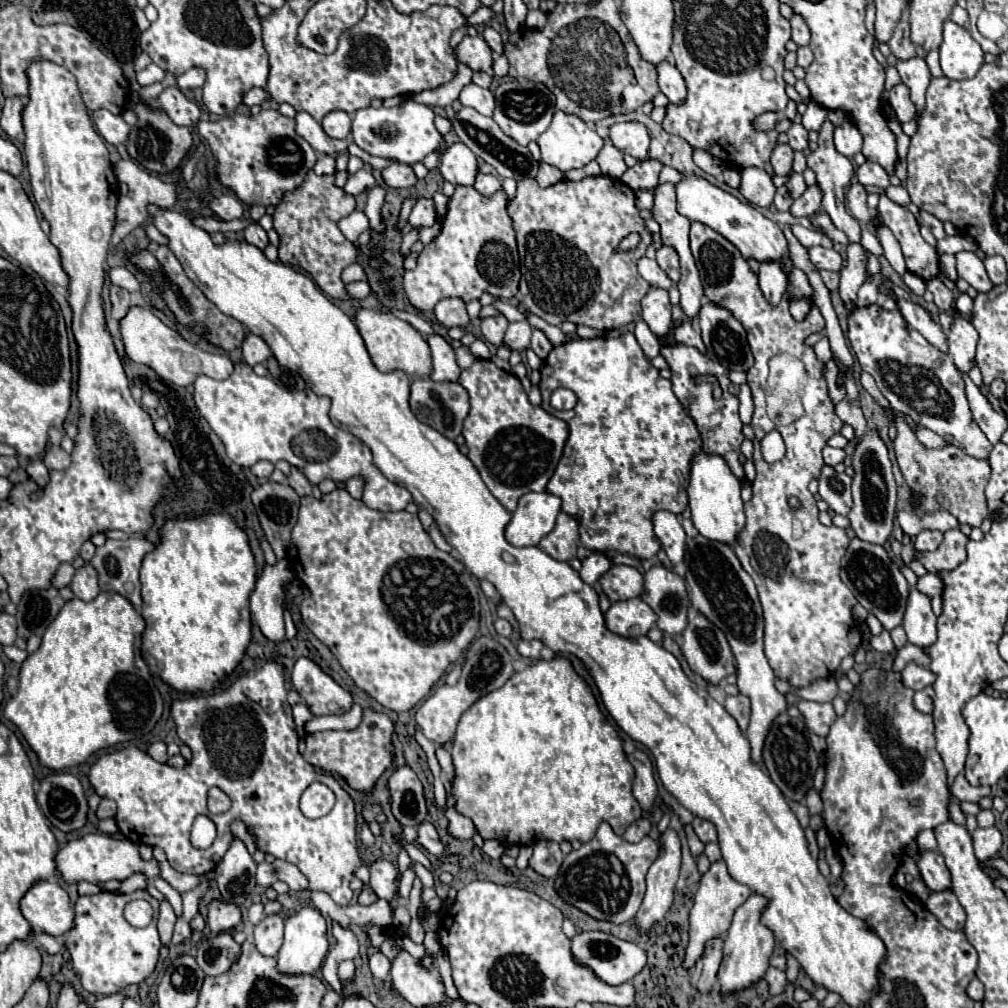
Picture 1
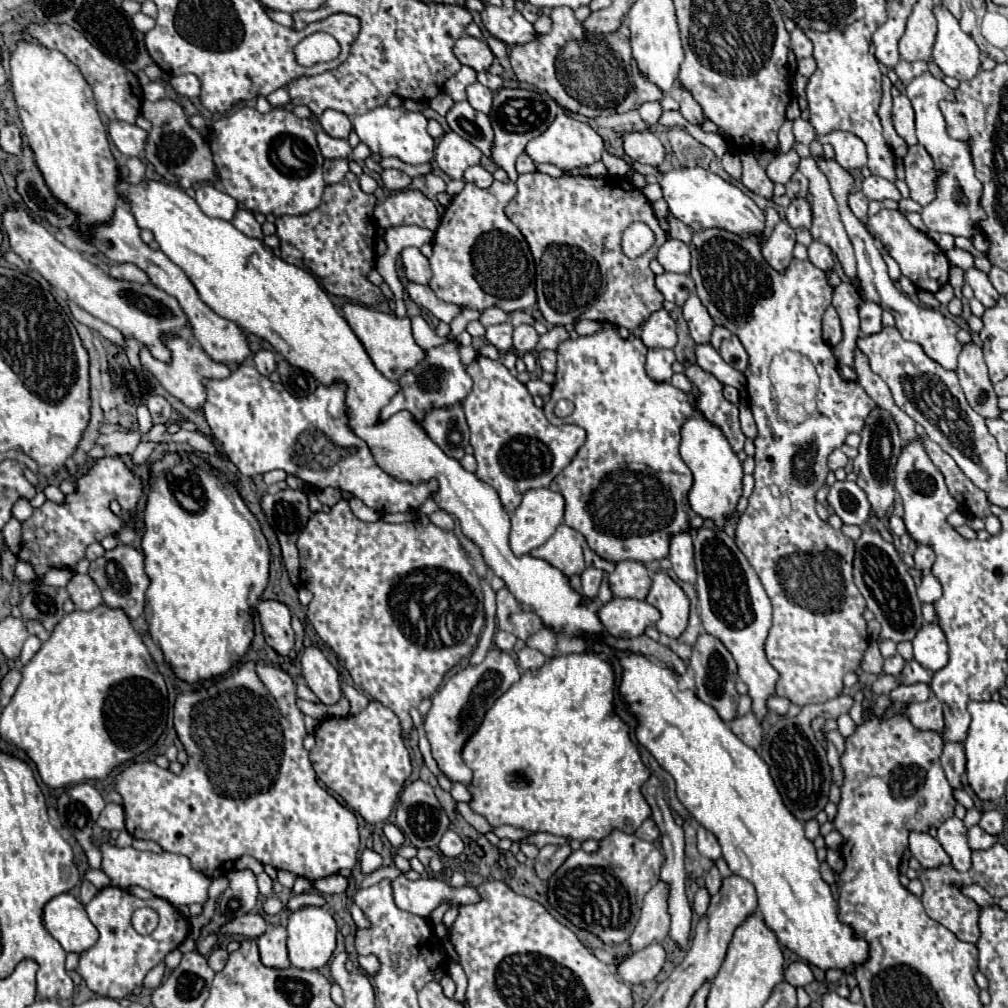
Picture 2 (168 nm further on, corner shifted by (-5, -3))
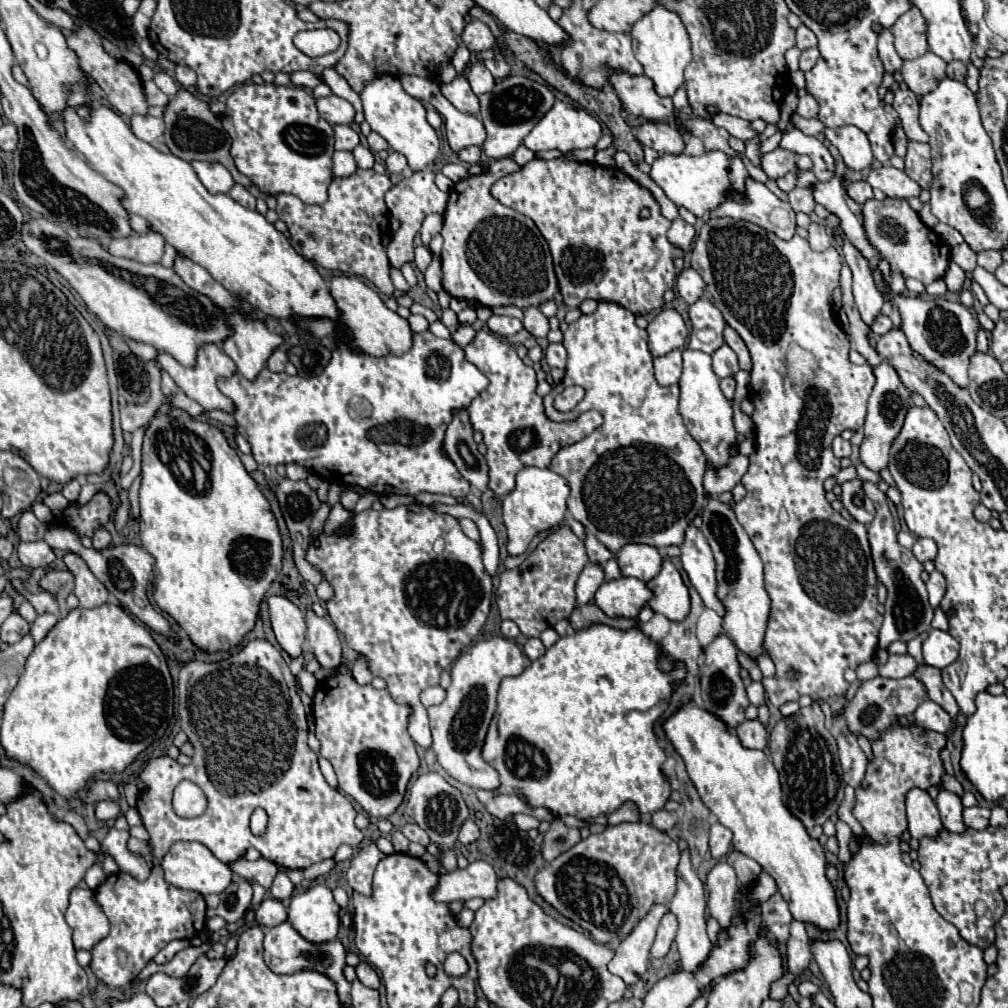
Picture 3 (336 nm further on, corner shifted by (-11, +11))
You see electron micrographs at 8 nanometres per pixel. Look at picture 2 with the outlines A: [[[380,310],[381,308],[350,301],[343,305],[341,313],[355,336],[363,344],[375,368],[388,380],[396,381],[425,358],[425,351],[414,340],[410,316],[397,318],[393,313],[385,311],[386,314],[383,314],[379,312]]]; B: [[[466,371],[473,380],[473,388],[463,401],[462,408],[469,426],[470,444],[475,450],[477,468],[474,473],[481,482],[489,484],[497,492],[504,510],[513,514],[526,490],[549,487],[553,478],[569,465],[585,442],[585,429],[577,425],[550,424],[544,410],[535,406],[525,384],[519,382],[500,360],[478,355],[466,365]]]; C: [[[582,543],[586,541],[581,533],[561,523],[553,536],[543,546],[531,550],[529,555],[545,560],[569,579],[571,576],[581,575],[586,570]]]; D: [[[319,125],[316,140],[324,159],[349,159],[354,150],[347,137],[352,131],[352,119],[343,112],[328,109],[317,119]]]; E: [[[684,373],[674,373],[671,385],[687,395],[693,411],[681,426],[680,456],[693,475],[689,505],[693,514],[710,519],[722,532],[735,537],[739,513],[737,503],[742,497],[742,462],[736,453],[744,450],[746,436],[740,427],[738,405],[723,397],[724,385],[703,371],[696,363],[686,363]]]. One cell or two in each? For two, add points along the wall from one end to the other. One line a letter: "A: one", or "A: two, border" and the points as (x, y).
A: one
B: one
C: one
D: two, border (319, 128), (333, 137), (346, 139)
E: two, border (683, 373), (698, 390), (696, 407), (720, 429), (735, 453)

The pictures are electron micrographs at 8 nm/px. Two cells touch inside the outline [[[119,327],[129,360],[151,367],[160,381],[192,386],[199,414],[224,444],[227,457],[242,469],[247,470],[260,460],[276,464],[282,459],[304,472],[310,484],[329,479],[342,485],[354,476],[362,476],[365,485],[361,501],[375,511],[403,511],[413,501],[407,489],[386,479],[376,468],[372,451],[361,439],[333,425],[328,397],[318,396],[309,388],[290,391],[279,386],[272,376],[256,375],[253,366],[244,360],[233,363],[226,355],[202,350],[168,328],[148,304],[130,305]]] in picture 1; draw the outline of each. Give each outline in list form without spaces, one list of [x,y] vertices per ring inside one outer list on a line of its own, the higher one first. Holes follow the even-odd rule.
[[[130,305],[127,313],[119,321],[119,331],[127,358],[140,365],[151,367],[160,381],[176,384],[179,387],[192,386],[196,377],[205,375],[212,379],[224,380],[231,377],[235,363],[226,355],[206,352],[168,328],[156,314],[146,306]]]
[[[239,360],[228,379],[200,375],[192,384],[193,402],[199,414],[208,421],[234,464],[247,470],[260,460],[276,464],[282,459],[304,472],[310,484],[329,479],[342,485],[354,476],[362,476],[365,485],[361,501],[375,511],[403,511],[413,501],[407,489],[386,479],[376,468],[372,451],[361,439],[333,425],[328,397],[318,396],[309,388],[290,391],[279,386],[272,376],[256,375],[252,368]]]

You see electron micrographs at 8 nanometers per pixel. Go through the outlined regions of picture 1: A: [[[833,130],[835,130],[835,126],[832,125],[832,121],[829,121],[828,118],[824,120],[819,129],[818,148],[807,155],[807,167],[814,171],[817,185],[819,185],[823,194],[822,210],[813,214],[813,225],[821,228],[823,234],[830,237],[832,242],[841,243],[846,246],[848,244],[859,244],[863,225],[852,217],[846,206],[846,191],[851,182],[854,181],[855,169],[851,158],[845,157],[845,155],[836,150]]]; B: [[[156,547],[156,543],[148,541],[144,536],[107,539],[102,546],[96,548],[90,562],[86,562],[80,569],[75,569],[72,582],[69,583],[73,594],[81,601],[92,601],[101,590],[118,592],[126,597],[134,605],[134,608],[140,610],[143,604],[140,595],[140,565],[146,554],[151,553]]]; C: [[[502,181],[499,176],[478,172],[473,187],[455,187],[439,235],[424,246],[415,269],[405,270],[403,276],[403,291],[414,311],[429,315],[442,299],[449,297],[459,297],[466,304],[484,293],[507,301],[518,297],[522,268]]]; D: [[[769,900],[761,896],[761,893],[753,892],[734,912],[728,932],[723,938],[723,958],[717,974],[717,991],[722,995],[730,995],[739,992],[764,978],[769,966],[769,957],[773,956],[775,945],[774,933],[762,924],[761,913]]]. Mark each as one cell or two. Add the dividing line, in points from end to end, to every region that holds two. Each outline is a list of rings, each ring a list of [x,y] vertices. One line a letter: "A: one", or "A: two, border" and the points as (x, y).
A: two, border (822, 210), (843, 232), (849, 243)
B: two, border (90, 562), (97, 573), (97, 584), (101, 589)
C: two, border (473, 188), (485, 196), (490, 196), (496, 191), (501, 190)
D: one

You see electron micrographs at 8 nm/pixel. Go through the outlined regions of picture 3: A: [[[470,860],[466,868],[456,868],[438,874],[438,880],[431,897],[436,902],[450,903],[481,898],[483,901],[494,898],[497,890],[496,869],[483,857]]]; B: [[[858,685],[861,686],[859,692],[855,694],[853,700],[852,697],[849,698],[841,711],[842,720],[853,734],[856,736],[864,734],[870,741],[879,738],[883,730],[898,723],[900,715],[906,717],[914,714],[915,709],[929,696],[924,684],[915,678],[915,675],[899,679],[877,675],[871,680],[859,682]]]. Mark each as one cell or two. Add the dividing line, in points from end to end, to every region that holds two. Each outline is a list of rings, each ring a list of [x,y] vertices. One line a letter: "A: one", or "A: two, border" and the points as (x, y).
A: one
B: one

